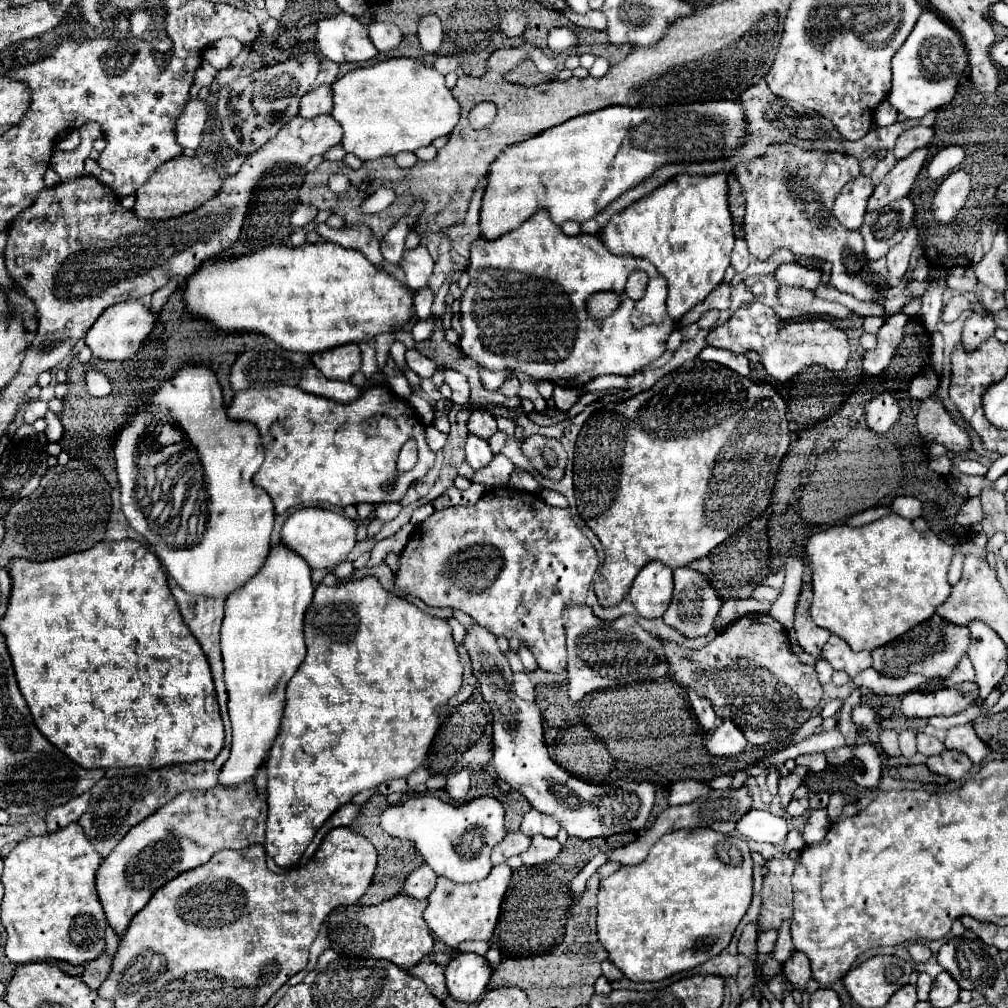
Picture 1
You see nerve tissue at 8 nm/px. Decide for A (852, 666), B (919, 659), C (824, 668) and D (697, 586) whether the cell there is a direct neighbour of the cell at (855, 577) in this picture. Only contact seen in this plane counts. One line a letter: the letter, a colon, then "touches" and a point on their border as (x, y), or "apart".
A: touches (848, 644)
B: touches (904, 633)
C: apart
D: apart

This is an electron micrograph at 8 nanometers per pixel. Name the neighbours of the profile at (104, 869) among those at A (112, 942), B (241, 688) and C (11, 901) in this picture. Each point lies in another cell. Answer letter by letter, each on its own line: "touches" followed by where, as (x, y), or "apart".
A: touches (113, 930)
B: touches (234, 786)
C: touches (97, 894)

